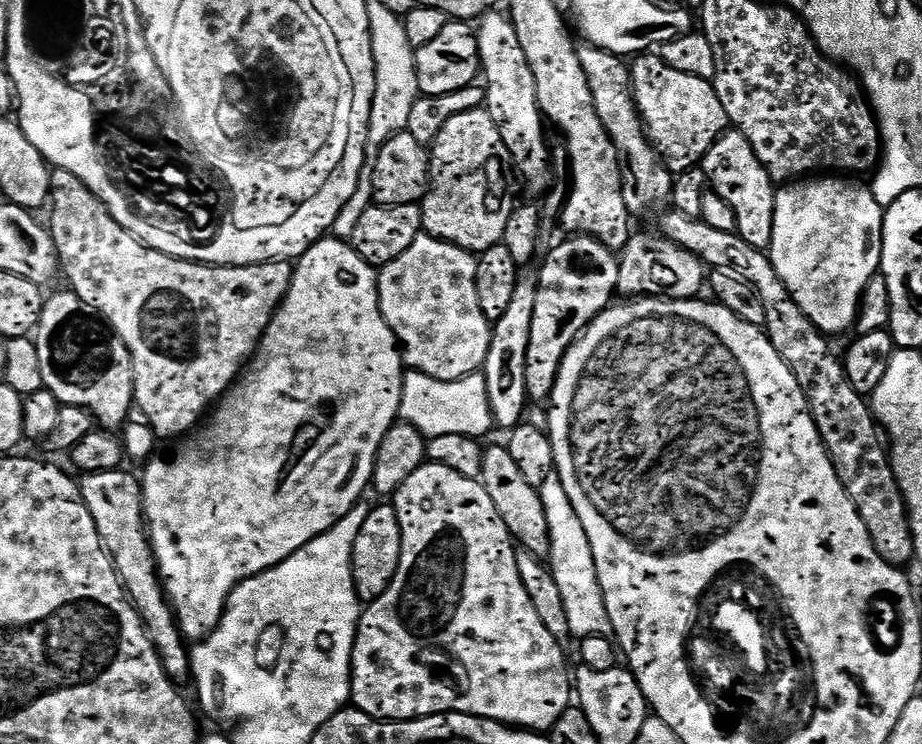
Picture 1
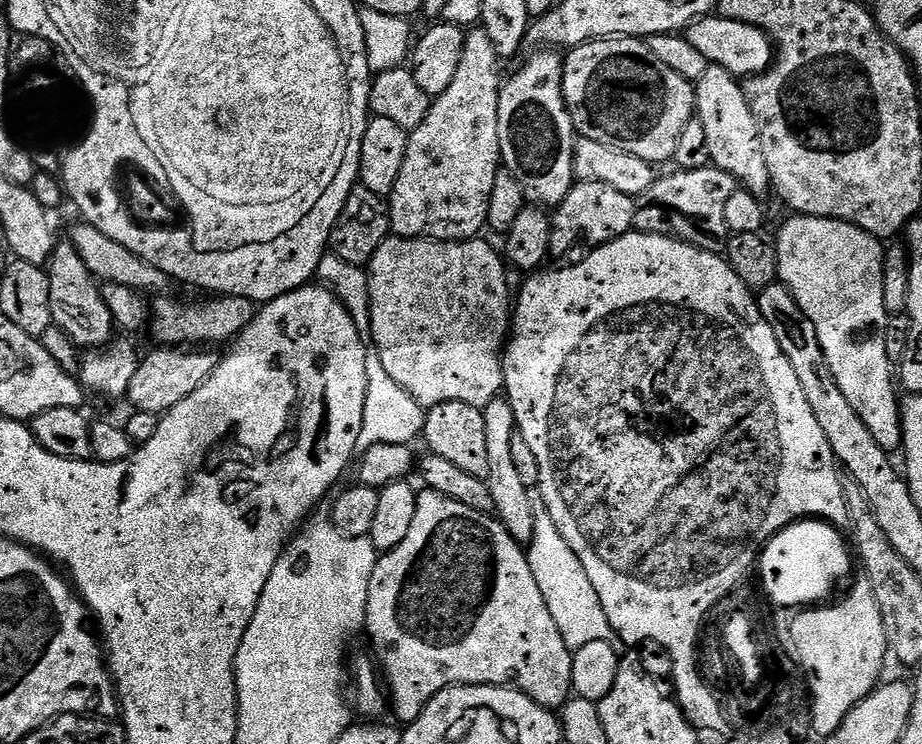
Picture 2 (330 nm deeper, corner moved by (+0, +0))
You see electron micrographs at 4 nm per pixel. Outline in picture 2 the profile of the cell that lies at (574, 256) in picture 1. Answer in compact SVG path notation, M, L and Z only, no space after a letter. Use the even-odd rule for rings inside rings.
M582 180L573 183L570 194L554 210L551 217L552 233L550 234L550 253L553 257L564 256L576 243L580 236L589 240L589 245L608 244L633 231L634 206L633 197L622 194L622 190L614 190L614 186L606 186L606 182Z

